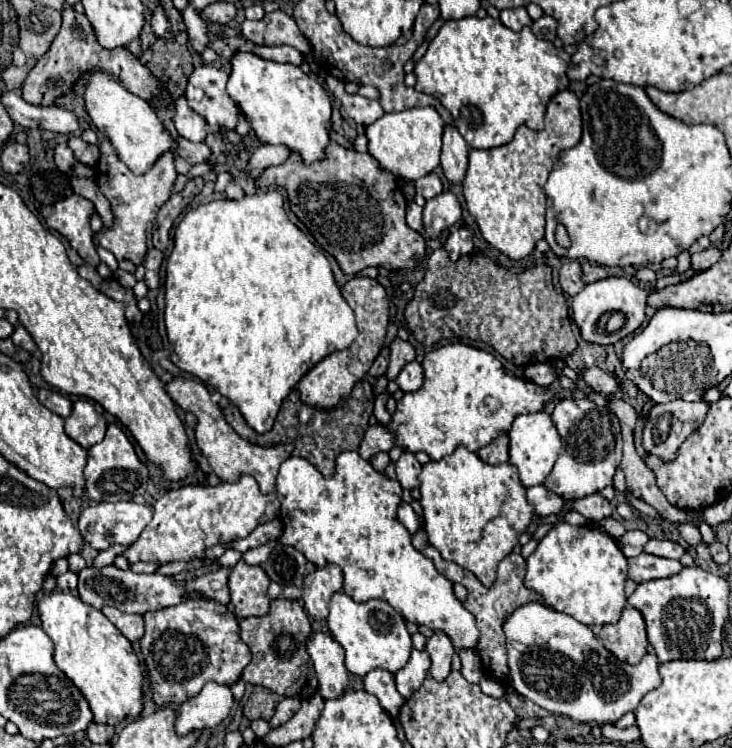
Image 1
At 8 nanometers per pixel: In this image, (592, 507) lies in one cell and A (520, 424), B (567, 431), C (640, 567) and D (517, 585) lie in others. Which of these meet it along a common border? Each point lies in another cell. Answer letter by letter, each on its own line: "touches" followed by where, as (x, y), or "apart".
A: apart
B: touches (586, 496)
C: apart
D: apart

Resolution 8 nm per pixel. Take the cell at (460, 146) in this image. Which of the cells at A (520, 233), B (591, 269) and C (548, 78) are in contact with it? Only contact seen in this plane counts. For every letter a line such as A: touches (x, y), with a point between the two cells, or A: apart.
A: touches (467, 165)
B: apart
C: touches (462, 137)

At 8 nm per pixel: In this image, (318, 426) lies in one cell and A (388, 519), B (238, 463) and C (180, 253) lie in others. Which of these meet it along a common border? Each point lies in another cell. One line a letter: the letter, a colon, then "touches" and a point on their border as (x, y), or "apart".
A: touches (318, 468)
B: touches (249, 440)
C: touches (249, 424)

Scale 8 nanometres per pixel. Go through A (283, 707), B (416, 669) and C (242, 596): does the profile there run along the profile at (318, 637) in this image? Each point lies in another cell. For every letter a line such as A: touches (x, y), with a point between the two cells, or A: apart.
A: apart
B: apart
C: apart

